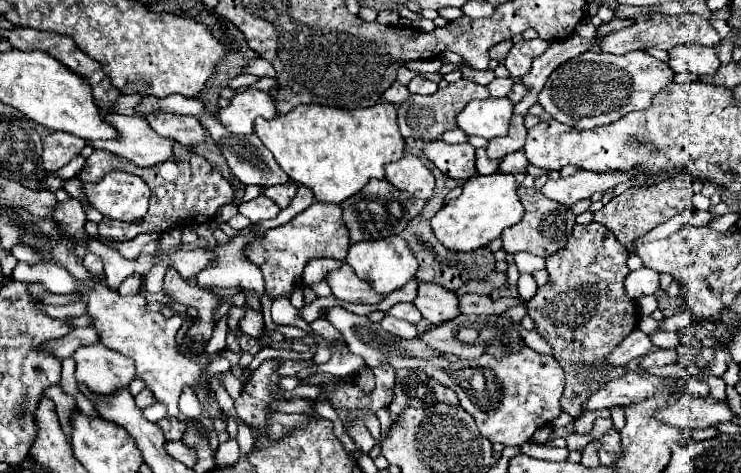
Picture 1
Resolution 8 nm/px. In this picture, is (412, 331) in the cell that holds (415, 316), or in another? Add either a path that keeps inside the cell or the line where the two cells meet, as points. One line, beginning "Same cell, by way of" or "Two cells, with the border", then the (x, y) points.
Two cells, with the border (387, 314), (391, 315), (392, 317), (396, 317), (396, 319), (403, 319), (409, 321), (410, 323), (413, 323), (414, 325), (417, 325)

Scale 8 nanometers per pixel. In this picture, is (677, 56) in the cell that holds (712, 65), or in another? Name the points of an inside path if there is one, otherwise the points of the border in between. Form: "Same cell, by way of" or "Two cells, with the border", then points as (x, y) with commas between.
Same cell, by way of (694, 60)

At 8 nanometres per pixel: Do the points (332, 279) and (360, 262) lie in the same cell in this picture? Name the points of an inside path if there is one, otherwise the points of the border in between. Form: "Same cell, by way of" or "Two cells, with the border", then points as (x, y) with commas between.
Two cells, with the border (343, 262), (346, 262), (362, 281), (369, 283), (376, 293), (383, 296)

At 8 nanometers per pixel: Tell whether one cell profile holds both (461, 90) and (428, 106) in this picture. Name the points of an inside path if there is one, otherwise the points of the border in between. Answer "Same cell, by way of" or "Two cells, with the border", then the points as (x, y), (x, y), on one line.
Same cell, by way of (445, 96)

